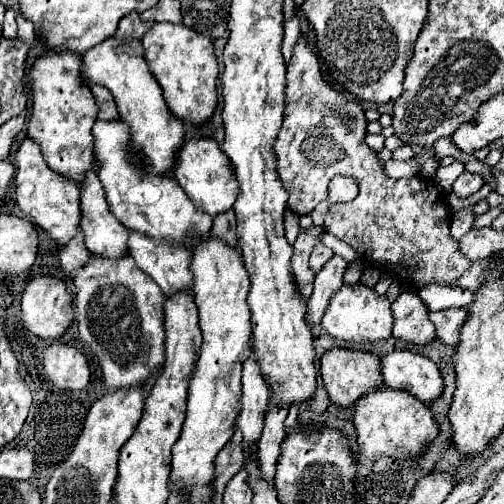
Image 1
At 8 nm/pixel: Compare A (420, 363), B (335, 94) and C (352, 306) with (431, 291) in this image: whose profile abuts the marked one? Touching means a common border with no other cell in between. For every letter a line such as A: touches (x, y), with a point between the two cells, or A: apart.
A: apart
B: touches (433, 283)
C: apart

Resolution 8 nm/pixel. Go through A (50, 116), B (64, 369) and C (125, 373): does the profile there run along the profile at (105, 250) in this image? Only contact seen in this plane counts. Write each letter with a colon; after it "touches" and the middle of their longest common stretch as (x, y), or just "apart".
A: touches (87, 174)
B: apart
C: touches (108, 258)

